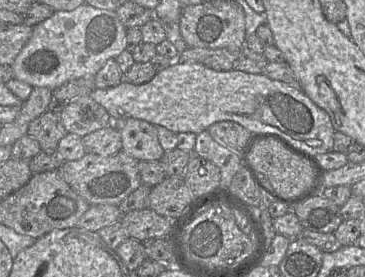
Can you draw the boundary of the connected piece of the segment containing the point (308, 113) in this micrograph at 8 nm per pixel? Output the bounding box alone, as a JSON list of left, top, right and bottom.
[90,61,335,156]

